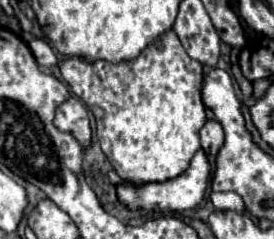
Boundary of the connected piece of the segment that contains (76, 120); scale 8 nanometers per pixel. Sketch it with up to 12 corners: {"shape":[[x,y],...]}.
{"shape":[[71,96],[57,108],[55,126],[83,148],[91,142],[89,114]]}

